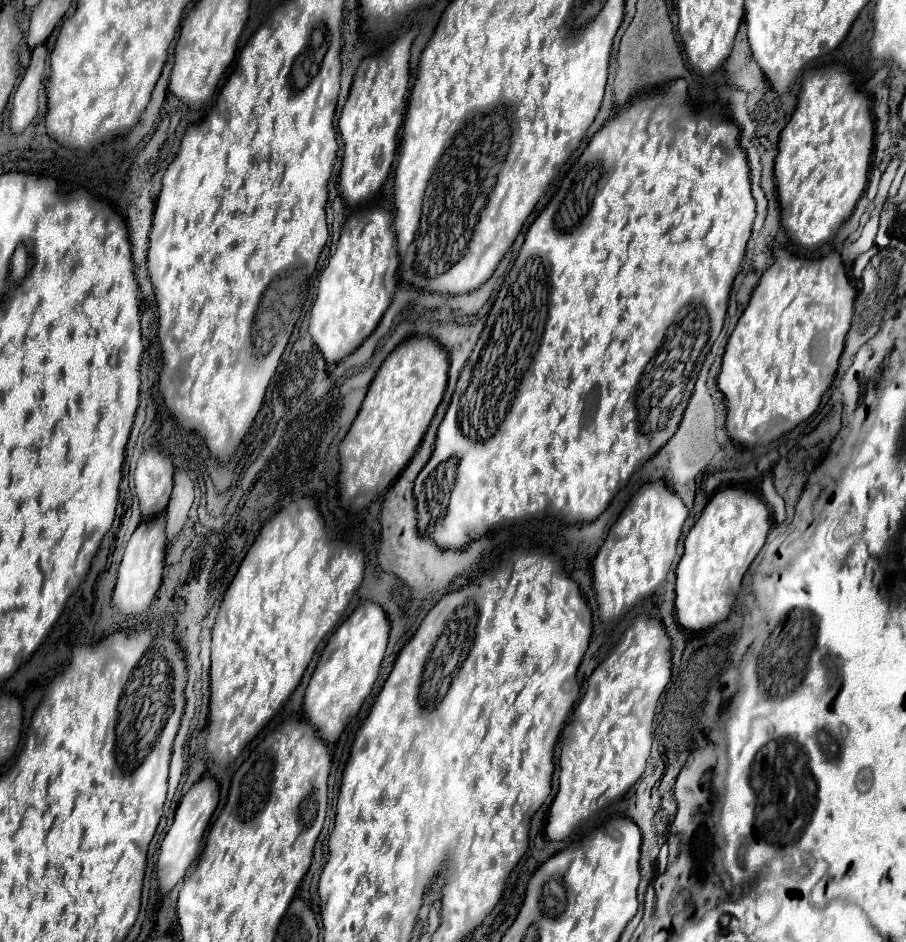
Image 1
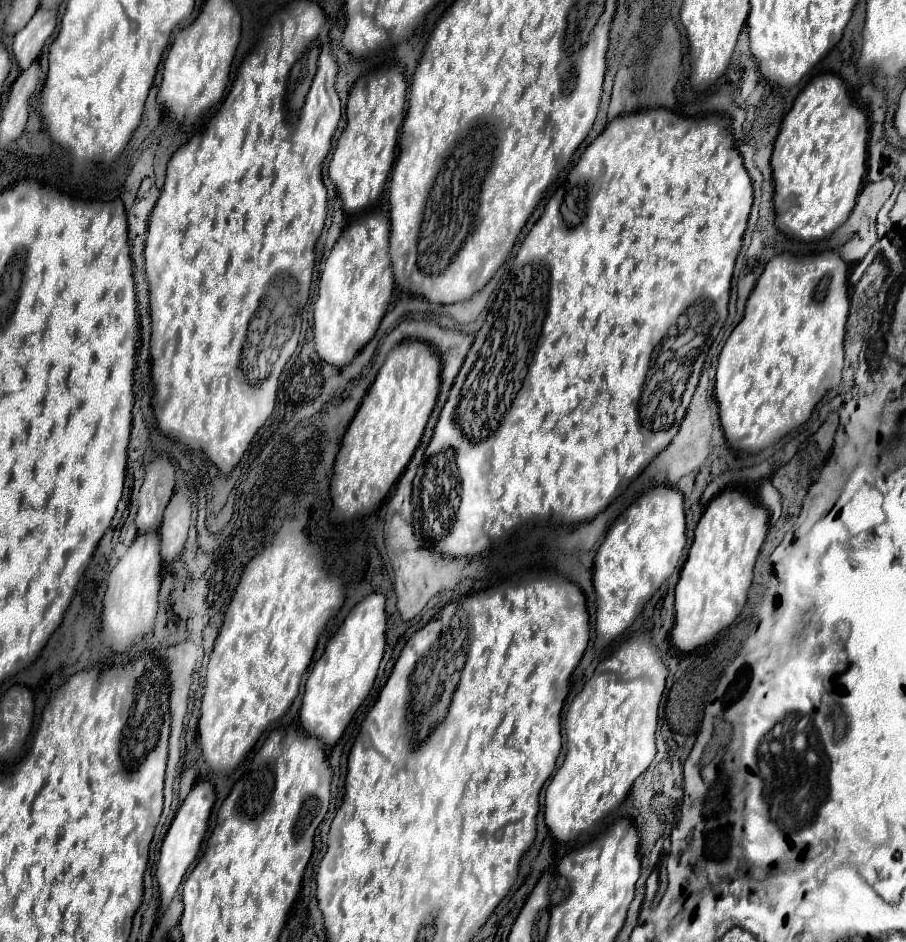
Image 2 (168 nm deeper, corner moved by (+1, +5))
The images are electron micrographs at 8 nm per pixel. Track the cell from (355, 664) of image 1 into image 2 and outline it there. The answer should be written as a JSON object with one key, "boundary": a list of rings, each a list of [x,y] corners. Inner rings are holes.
{"boundary":[[[370,594],[356,604],[338,632],[326,644],[324,654],[314,664],[308,680],[306,694],[300,708],[300,722],[310,736],[318,736],[326,746],[334,746],[344,734],[354,712],[368,696],[382,654],[386,648],[386,612],[384,594]]]}

